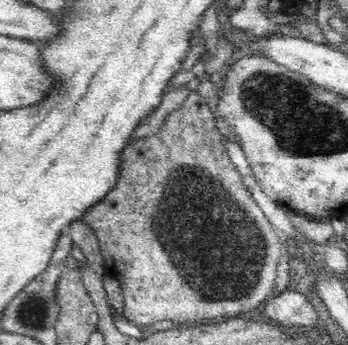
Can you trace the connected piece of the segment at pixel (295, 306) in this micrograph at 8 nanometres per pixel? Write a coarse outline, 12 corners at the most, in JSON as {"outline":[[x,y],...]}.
{"outline":[[287,288],[263,318],[285,328],[318,328],[311,300]]}

